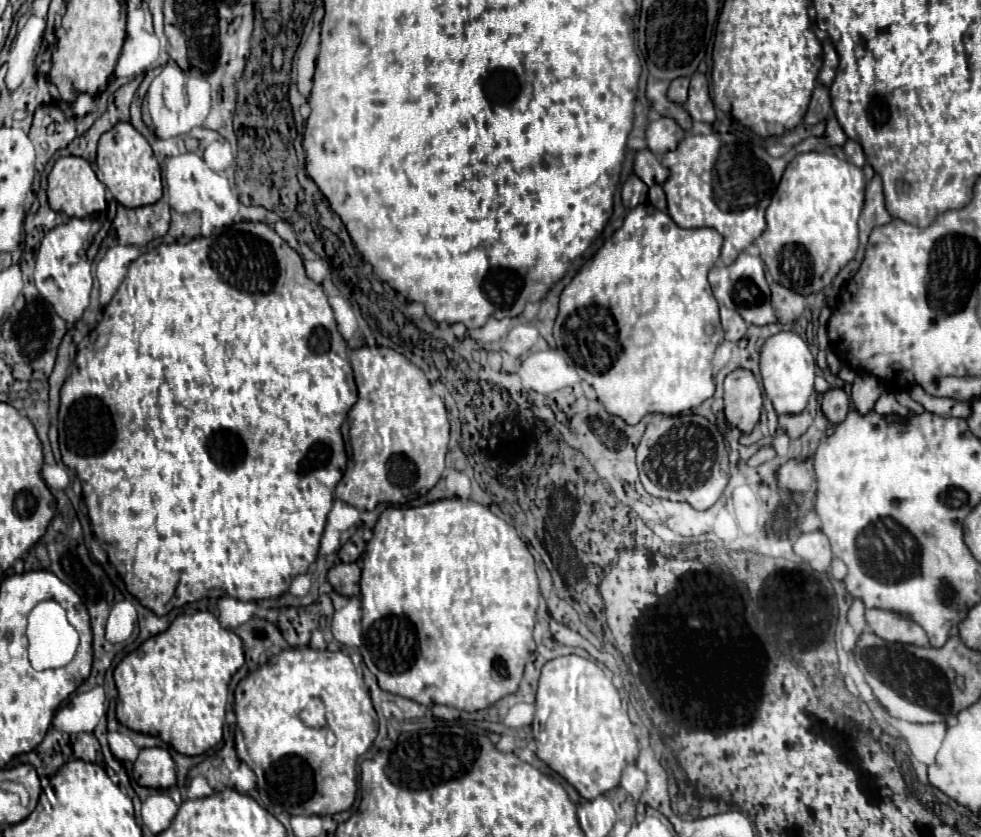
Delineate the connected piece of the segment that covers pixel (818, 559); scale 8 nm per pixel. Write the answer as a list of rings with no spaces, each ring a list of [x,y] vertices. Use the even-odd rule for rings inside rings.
[[[820,530],[810,532],[810,534],[802,534],[794,544],[794,552],[800,558],[804,558],[816,572],[826,572],[826,568],[832,562],[830,542]]]

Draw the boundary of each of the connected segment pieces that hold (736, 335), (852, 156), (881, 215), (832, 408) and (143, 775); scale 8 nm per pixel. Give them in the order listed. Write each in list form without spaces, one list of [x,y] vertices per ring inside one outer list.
[[[724,304],[720,306],[720,318],[722,318],[722,328],[726,334],[726,340],[738,342],[746,334],[748,324],[740,318],[740,314],[736,314],[734,310],[728,310]]]
[[[846,140],[846,144],[842,146],[842,150],[844,150],[844,154],[846,154],[846,160],[848,160],[848,162],[856,164],[858,168],[862,168],[862,166],[864,166],[866,158],[864,158],[862,146],[860,146],[856,140]]]
[[[876,174],[868,186],[866,186],[866,204],[860,214],[860,246],[864,248],[864,242],[868,242],[868,234],[876,228],[882,226],[884,222],[890,222],[890,214],[884,204],[884,194],[882,194],[882,180]]]
[[[828,390],[822,398],[822,412],[830,424],[840,424],[850,410],[850,400],[844,390]]]
[[[144,748],[134,762],[132,778],[140,786],[166,790],[176,786],[176,768],[168,750],[164,748]]]

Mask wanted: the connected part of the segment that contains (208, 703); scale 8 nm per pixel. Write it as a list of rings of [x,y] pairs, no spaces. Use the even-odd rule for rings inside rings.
[[[194,612],[180,614],[166,632],[148,638],[140,648],[130,652],[116,666],[116,688],[118,688],[118,706],[116,718],[126,728],[158,736],[166,744],[170,744],[176,752],[186,756],[198,756],[206,750],[214,748],[222,740],[224,712],[228,702],[228,684],[236,670],[244,664],[242,640],[232,632],[220,626],[214,614],[210,612]]]

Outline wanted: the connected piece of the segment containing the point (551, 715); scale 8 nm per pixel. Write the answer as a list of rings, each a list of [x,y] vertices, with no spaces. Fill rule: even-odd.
[[[560,656],[544,664],[538,682],[536,711],[531,728],[536,740],[536,756],[562,778],[566,778],[586,800],[594,800],[596,796],[616,788],[622,770],[628,764],[634,764],[638,756],[634,724],[630,722],[628,712],[622,708],[620,692],[596,662],[580,656]]]

